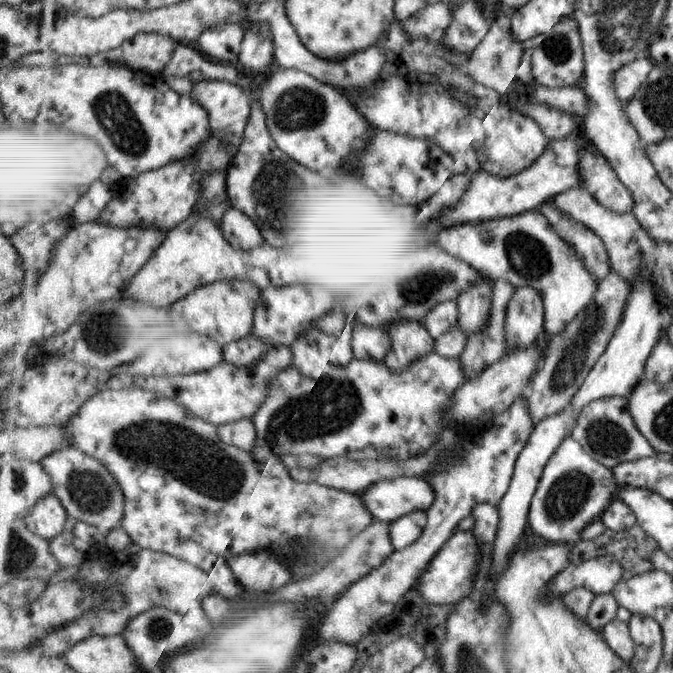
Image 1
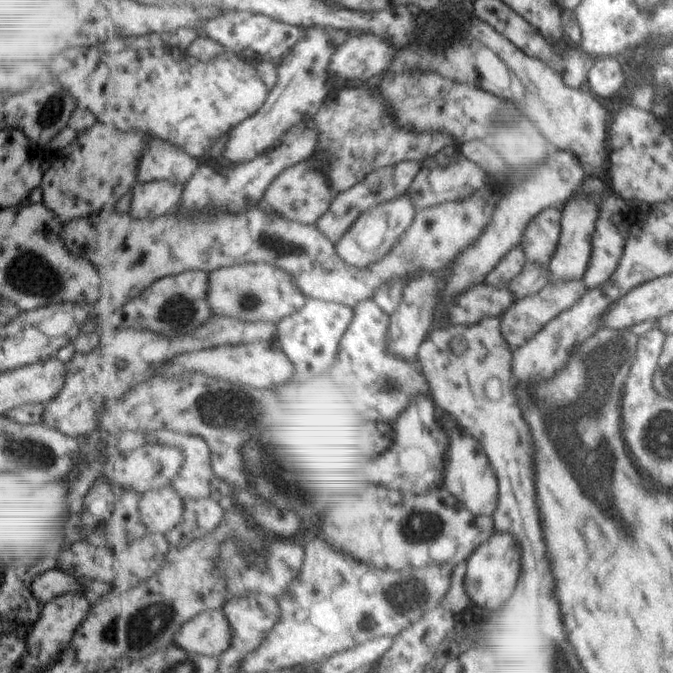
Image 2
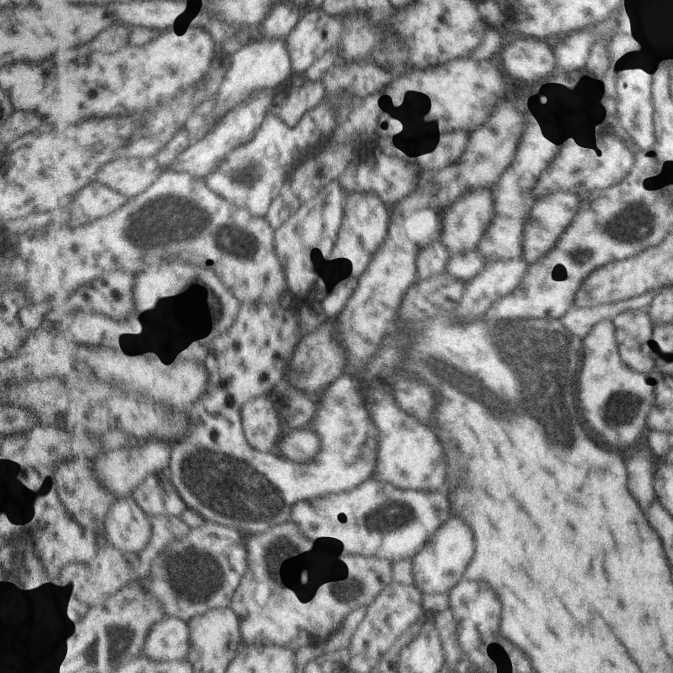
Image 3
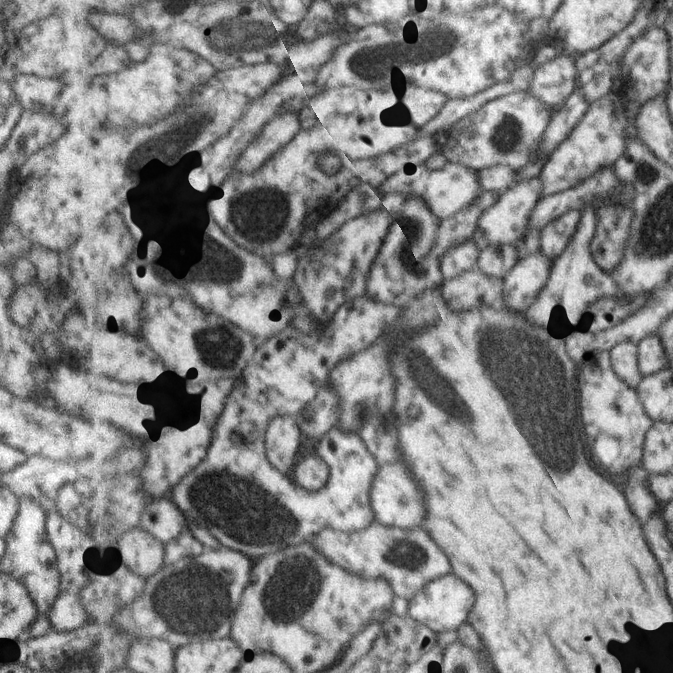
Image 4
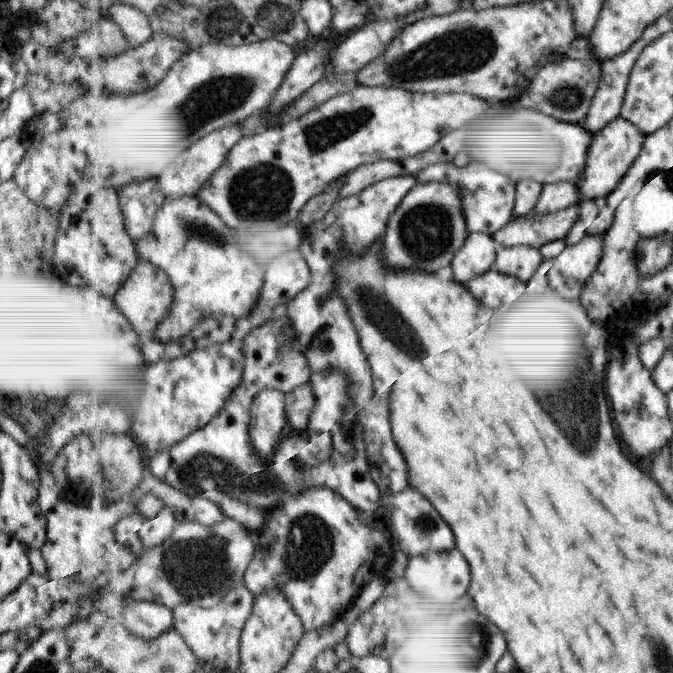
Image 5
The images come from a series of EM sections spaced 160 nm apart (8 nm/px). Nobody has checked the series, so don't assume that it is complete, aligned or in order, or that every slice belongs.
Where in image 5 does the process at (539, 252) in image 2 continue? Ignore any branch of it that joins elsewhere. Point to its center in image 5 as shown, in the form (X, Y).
(555, 196)

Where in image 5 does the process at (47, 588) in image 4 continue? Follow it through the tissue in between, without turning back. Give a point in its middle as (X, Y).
(16, 513)

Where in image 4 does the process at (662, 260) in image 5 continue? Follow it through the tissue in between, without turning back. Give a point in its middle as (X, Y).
(613, 199)

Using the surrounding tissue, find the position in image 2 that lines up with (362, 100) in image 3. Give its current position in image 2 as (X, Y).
(443, 104)

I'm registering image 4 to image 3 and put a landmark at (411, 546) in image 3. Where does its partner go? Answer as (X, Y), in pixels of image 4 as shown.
(423, 587)

